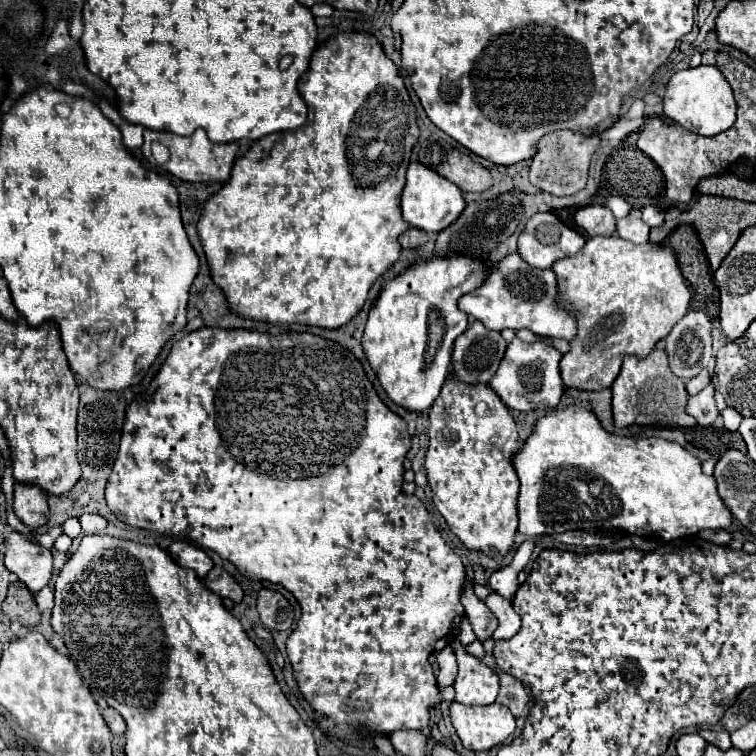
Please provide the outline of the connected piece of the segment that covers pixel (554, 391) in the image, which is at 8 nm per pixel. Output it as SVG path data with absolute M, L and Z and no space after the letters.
M518 337L508 343L506 355L494 375L490 379L490 387L496 387L496 395L506 403L508 409L516 409L520 413L530 413L538 409L556 409L560 397L564 393L564 383L560 379L558 361L562 353L546 343L524 343Z

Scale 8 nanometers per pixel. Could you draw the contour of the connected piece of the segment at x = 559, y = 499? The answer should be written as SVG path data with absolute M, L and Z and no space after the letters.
M566 407L538 419L526 445L514 457L514 469L520 477L518 533L526 537L596 527L672 541L698 535L704 529L728 529L734 523L730 509L718 495L716 479L702 471L702 461L696 455L676 441L610 435L602 429L596 415L584 407Z

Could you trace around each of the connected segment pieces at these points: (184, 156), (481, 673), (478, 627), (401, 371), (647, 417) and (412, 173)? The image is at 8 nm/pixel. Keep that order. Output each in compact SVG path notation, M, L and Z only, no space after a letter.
M146 129L144 131L142 153L152 163L156 163L152 159L152 153L150 153L152 141L160 141L170 151L170 159L162 167L168 173L172 173L174 177L178 177L182 181L188 181L188 183L200 183L200 181L218 181L218 183L224 183L230 177L230 169L232 169L232 163L236 159L236 153L238 153L238 143L212 143L208 139L206 131L202 131L202 129L196 129L190 137L182 137L182 135L176 135L176 133L170 133L170 131L152 131L152 129Z
M460 641L452 643L458 659L458 677L454 681L456 701L464 705L488 705L498 695L498 675L480 659L468 655Z
M466 579L464 583L464 593L462 593L462 605L466 609L466 617L472 623L472 629L478 637L478 641L486 641L488 637L492 637L498 621L496 617L490 613L490 609L484 605L484 601L480 601L474 591L472 591L472 583Z
M452 255L446 259L440 257L430 257L426 261L416 263L412 269L402 273L400 277L388 281L376 301L376 305L368 313L366 321L366 331L362 337L362 349L366 353L366 359L374 373L378 375L378 381L386 395L400 407L414 411L414 413L424 413L432 407L434 399L440 393L440 387L444 379L450 373L450 363L452 363L452 345L458 335L462 335L468 327L468 317L458 309L458 299L464 293L474 291L478 285L482 285L486 277L486 269L482 263L462 257L462 255Z
M654 349L646 359L626 357L620 369L620 375L612 383L612 413L616 429L628 425L658 425L658 427L692 427L696 419L690 417L684 407L688 401L688 393L684 389L684 381L678 379L670 367L666 353L662 349Z
M418 161L410 163L408 173L406 173L406 185L404 185L402 197L400 197L402 217L408 225L418 227L426 233L438 233L444 227L448 227L450 223L454 223L454 219L458 219L464 205L466 203L462 199L462 191L454 183L446 181L444 177L440 177L432 169L420 165Z

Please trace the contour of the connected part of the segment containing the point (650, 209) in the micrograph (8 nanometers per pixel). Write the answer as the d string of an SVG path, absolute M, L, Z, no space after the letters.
M648 205L642 209L642 219L651 228L663 224L665 212L654 205Z

